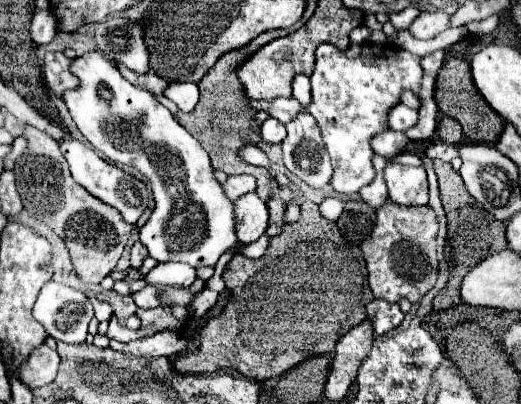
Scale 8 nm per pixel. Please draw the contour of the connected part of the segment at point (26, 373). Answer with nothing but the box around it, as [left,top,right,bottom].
[19,343,59,387]

